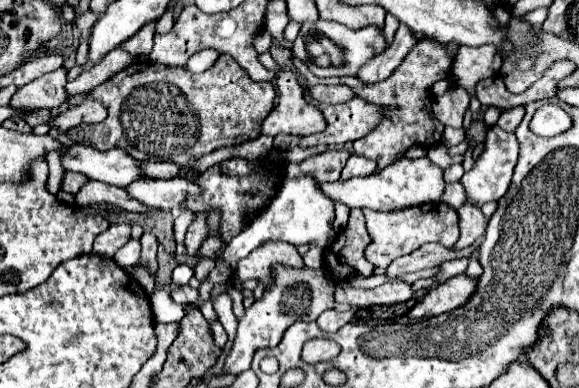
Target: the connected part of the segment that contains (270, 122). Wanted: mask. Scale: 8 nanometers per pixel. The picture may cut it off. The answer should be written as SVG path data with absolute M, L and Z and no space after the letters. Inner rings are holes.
M282 70L276 74L276 90L278 90L278 102L272 108L272 112L262 122L262 134L264 136L276 136L276 134L316 134L326 128L326 120L322 112L306 102L302 88L296 80L296 76L288 70Z

